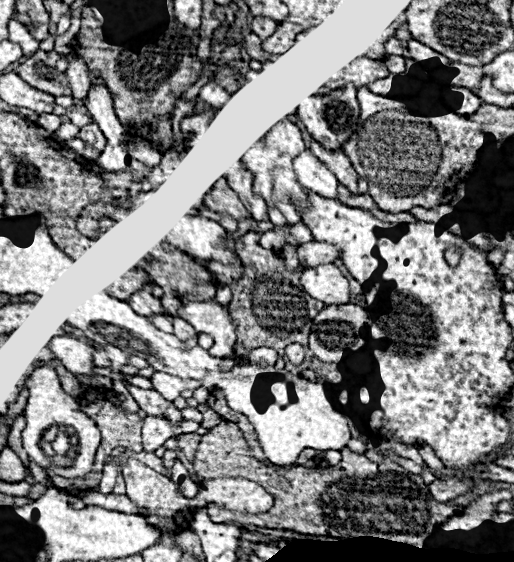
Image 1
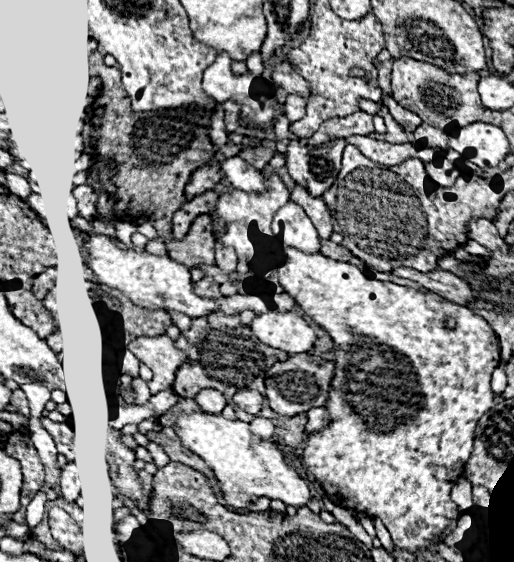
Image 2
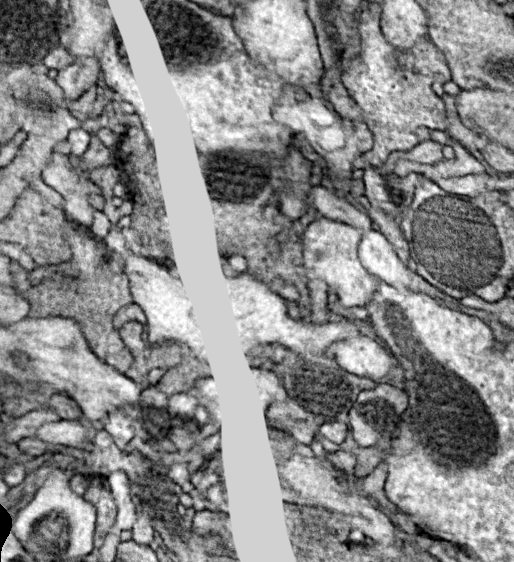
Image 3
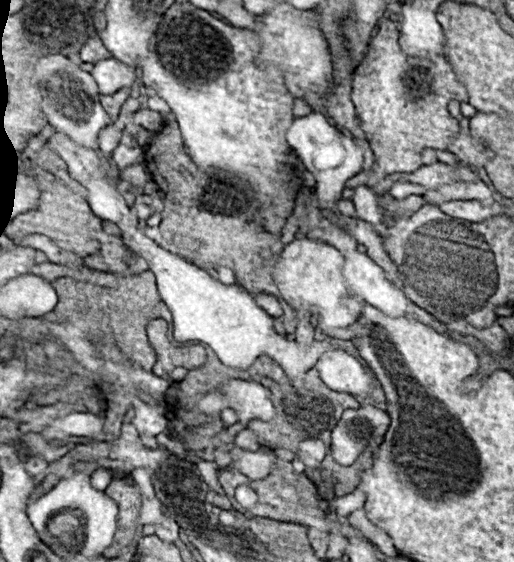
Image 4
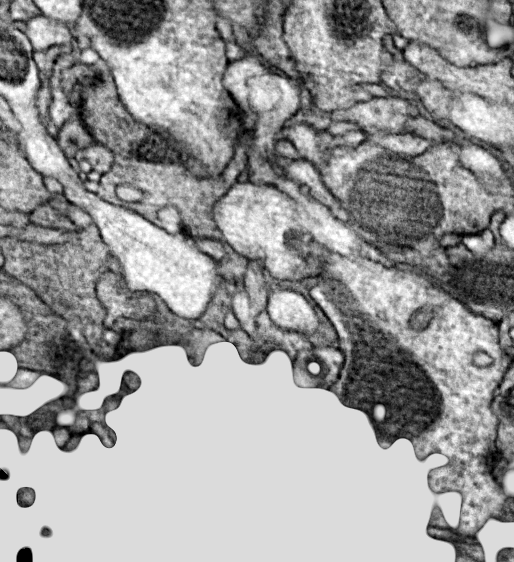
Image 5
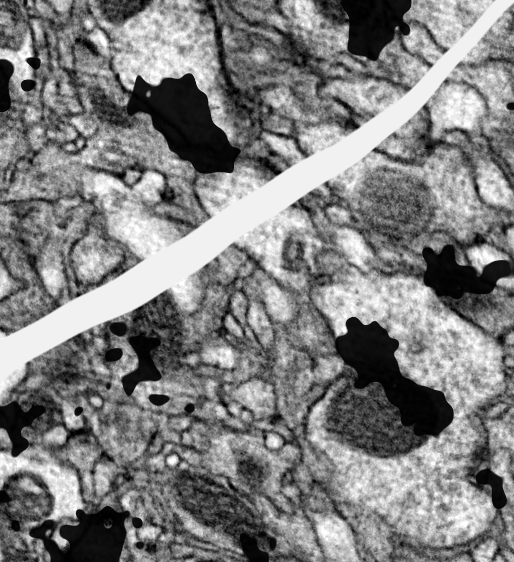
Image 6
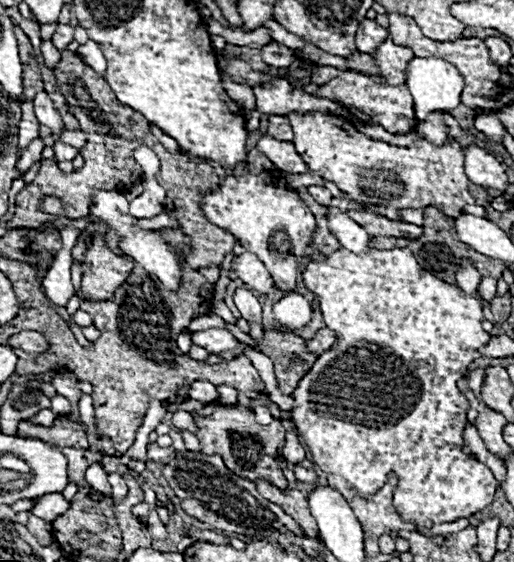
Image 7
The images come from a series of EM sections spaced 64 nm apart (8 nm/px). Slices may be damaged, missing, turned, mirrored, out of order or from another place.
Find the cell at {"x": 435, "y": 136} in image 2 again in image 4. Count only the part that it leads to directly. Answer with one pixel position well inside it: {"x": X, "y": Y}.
{"x": 506, "y": 180}

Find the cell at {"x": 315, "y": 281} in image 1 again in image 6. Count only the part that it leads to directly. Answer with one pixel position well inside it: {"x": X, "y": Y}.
{"x": 282, "y": 307}

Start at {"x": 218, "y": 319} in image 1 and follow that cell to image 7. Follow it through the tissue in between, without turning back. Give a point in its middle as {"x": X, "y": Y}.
{"x": 215, "y": 340}

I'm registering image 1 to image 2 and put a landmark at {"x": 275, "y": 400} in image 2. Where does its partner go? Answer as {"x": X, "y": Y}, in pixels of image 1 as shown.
{"x": 318, "y": 349}

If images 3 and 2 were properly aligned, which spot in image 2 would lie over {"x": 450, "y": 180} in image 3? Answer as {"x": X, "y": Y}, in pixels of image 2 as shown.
{"x": 379, "y": 150}

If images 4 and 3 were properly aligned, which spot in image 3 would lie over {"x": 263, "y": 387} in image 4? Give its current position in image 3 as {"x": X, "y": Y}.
{"x": 275, "y": 374}

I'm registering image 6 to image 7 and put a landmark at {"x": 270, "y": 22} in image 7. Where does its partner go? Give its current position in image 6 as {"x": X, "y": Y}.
{"x": 277, "y": 14}

